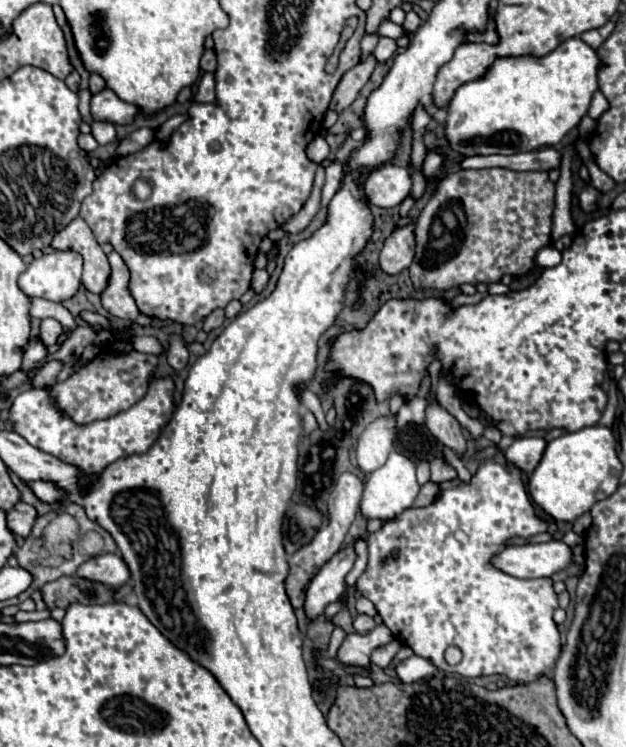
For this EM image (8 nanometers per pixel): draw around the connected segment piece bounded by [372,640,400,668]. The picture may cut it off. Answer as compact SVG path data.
M392 640L388 646L380 646L372 652L372 662L378 664L380 668L386 668L392 662L392 658L396 656L398 650L400 650L400 644L396 640Z

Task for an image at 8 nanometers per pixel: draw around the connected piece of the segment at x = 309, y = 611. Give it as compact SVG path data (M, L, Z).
M356 536L350 546L342 548L338 554L334 554L322 566L322 570L312 578L312 582L308 586L308 592L306 592L306 608L304 608L304 612L310 620L314 620L318 614L322 614L324 608L344 592L344 588L346 588L344 578L356 562L354 544L360 538L362 536Z

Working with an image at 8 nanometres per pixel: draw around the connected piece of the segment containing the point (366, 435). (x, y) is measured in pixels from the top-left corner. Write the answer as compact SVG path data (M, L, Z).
M394 416L378 418L372 424L366 426L366 430L358 438L358 466L366 472L372 472L380 468L388 454L392 452L392 440L394 440Z

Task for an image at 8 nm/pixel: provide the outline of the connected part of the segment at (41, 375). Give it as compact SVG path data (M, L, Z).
M52 360L52 362L48 362L46 366L42 366L40 368L40 372L36 374L36 378L32 380L32 384L36 386L36 388L50 388L54 382L56 382L56 376L58 376L58 372L64 368L64 362L62 360Z

